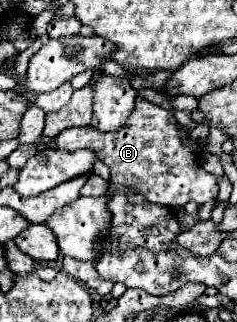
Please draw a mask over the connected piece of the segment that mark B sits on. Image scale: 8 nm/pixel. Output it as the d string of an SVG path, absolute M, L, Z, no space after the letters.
M141 98L135 100L133 114L121 130L99 132L93 126L67 128L59 136L55 136L55 148L63 152L75 152L77 148L95 150L99 160L109 166L109 184L115 186L117 192L121 192L123 188L131 188L143 194L145 200L161 206L185 206L187 202L203 206L215 200L219 192L215 176L205 172L199 166L199 158L181 144L173 112Z

